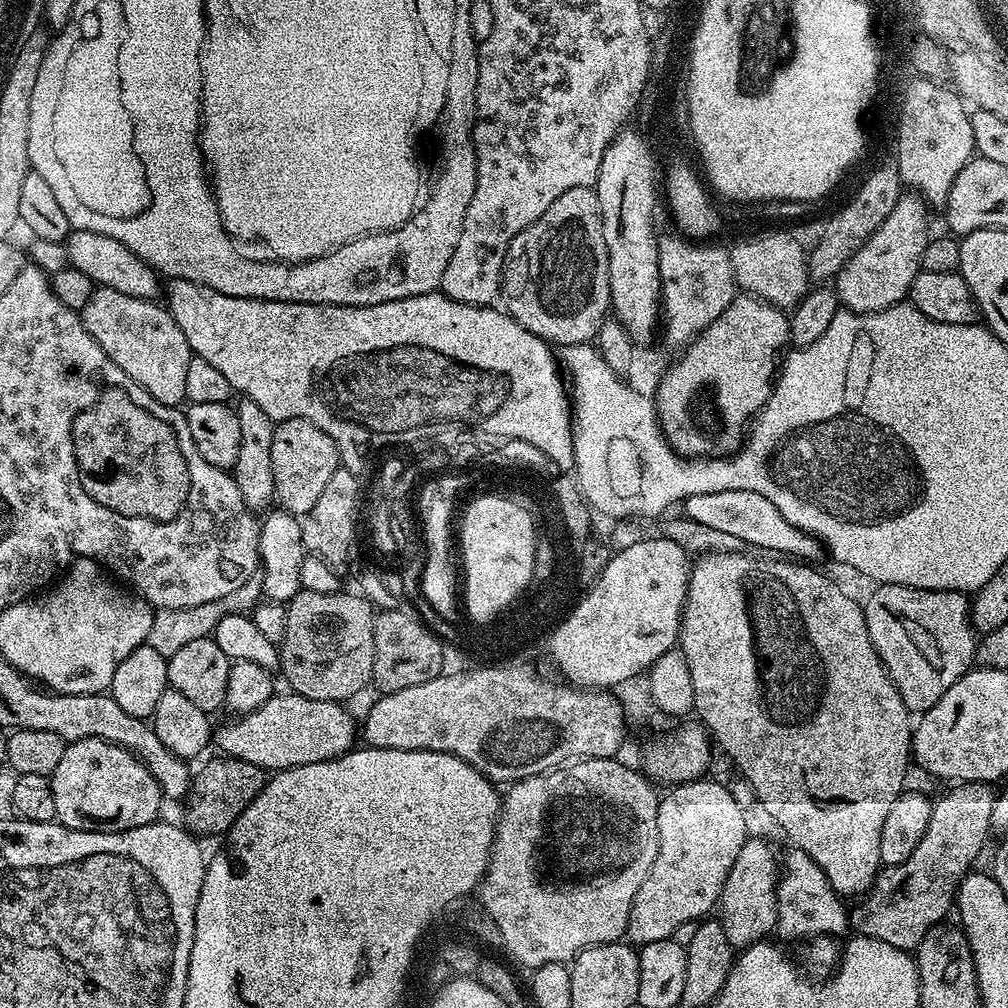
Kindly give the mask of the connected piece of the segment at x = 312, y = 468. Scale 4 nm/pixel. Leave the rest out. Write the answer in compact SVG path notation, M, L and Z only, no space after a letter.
M302 418L282 420L274 430L270 466L274 466L275 503L291 516L302 518L307 512L314 510L326 482L330 482L334 470L341 467L340 452L334 438L330 438L326 430L314 426L314 422L306 422Z

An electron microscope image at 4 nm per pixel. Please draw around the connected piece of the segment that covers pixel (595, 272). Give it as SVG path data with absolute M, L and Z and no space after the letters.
M595 187L566 190L538 222L513 238L502 266L499 299L513 320L553 345L595 341L612 307L608 251Z

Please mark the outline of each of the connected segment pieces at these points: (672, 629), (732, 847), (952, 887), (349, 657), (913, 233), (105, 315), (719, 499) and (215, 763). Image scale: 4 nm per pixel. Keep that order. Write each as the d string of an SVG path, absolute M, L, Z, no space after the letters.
M643 538L632 546L613 551L596 585L584 597L581 595L567 615L548 632L548 656L567 683L578 688L616 690L619 684L635 676L643 677L662 654L677 647L684 599L688 593L690 556L682 546L665 538L657 539Z
M708 779L691 780L689 784L669 787L665 791L668 793L660 796L658 858L654 858L654 866L650 866L650 874L646 874L646 882L642 882L630 910L626 936L633 945L643 946L650 942L673 939L678 926L707 917L711 913L708 911L711 908L713 911L719 905L722 886L730 874L730 866L734 866L738 850L742 850L742 846L750 838L748 816L744 813L743 806L732 797L732 792L726 785Z
M956 782L949 788L952 789L945 796L935 797L926 834L922 842L914 846L914 854L910 854L910 858L901 864L881 867L876 881L863 897L859 928L863 935L878 938L878 942L890 942L890 946L911 953L922 942L924 935L935 924L941 923L948 911L953 911L956 891L960 889L964 877L973 871L975 864L972 863L979 858L992 832L990 814L994 814L997 789L988 782Z
M302 590L293 600L287 601L286 634L280 641L279 671L297 696L311 700L348 702L364 687L372 684L374 674L374 622L377 613L372 601L355 591L341 590L334 594L314 594L314 590Z
M901 194L886 222L866 238L866 242L834 277L834 291L841 305L850 312L881 312L907 297L914 278L922 271L922 250L930 239L929 205L915 194Z
M97 287L96 291L90 294L90 302L86 302L86 306L79 314L90 338L94 338L94 342L98 342L98 346L106 350L110 362L114 362L114 366L118 366L122 374L134 378L134 382L138 382L138 386L142 386L142 390L146 390L150 398L171 408L185 403L186 369L190 367L194 353L190 342L186 342L186 334L178 330L178 322L174 322L174 318L163 303L130 298L130 294L122 294L113 288Z
M718 490L718 494L694 494L683 501L682 512L711 529L744 539L753 549L765 548L768 554L787 554L800 562L816 562L812 560L818 559L820 552L822 556L822 545L815 536L786 522L778 506L762 498L762 494L754 494L754 490Z
M217 755L217 760L212 760L201 772L197 771L192 778L192 787L186 797L188 804L187 827L193 833L220 832L227 833L232 823L258 798L266 783L265 769L254 766L245 760L233 756Z

